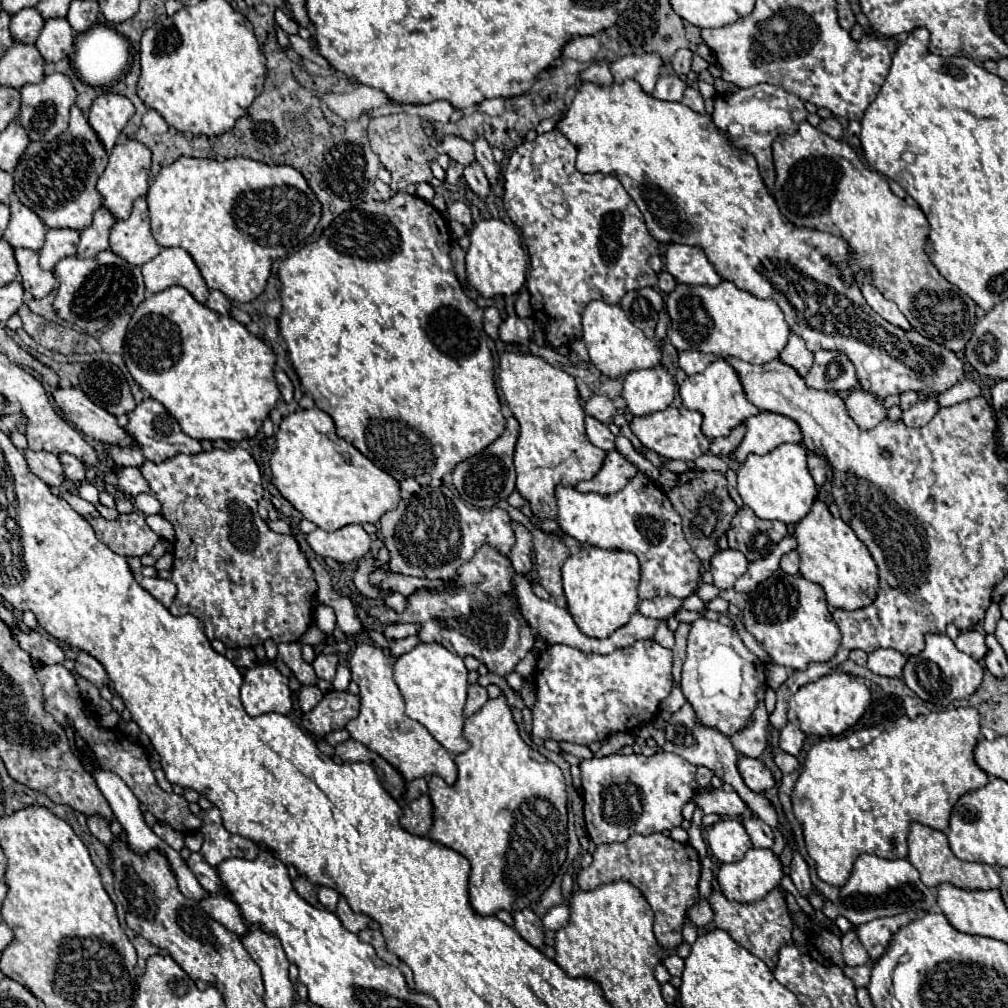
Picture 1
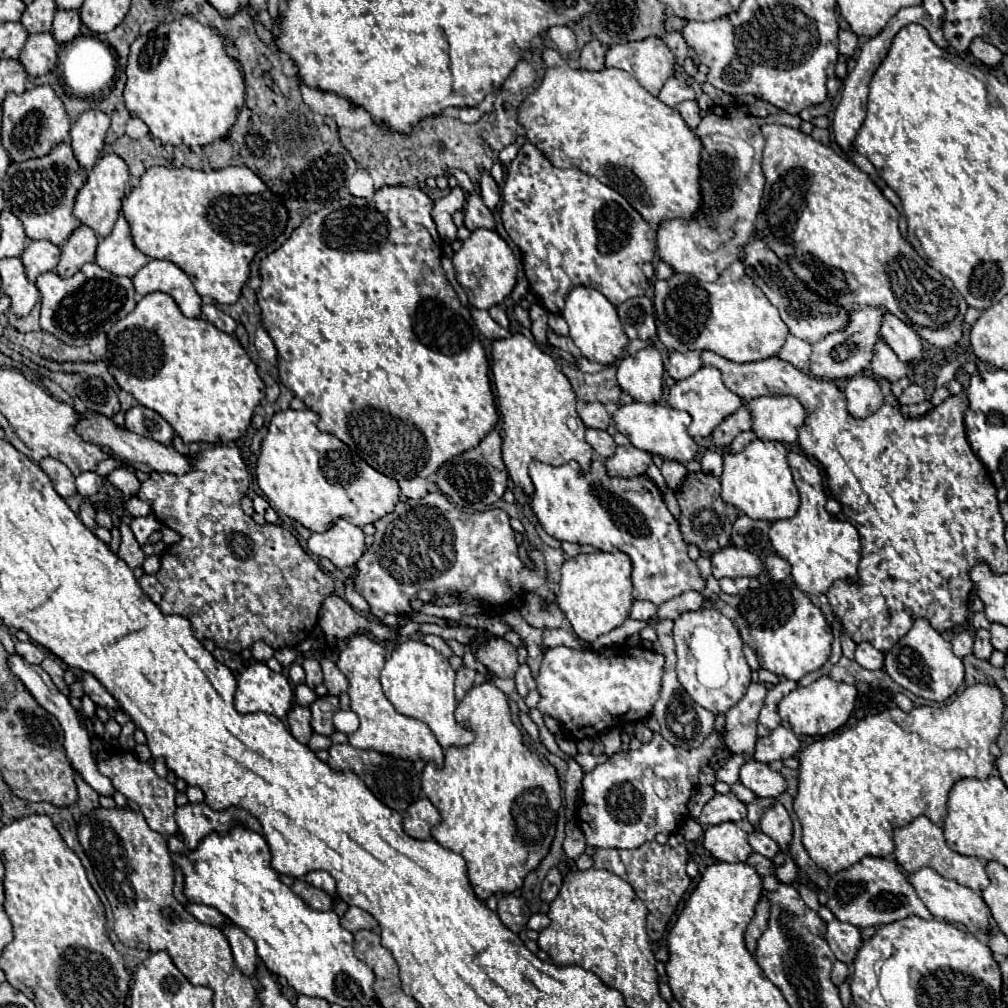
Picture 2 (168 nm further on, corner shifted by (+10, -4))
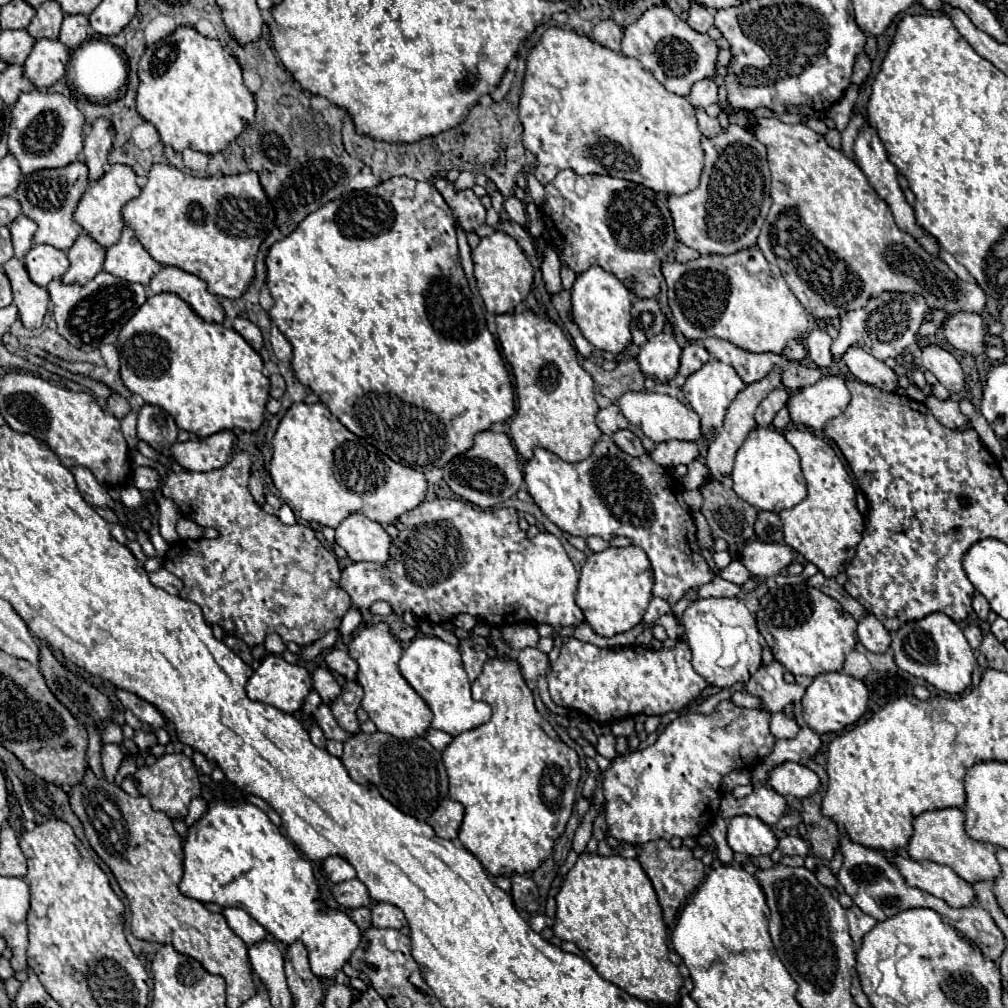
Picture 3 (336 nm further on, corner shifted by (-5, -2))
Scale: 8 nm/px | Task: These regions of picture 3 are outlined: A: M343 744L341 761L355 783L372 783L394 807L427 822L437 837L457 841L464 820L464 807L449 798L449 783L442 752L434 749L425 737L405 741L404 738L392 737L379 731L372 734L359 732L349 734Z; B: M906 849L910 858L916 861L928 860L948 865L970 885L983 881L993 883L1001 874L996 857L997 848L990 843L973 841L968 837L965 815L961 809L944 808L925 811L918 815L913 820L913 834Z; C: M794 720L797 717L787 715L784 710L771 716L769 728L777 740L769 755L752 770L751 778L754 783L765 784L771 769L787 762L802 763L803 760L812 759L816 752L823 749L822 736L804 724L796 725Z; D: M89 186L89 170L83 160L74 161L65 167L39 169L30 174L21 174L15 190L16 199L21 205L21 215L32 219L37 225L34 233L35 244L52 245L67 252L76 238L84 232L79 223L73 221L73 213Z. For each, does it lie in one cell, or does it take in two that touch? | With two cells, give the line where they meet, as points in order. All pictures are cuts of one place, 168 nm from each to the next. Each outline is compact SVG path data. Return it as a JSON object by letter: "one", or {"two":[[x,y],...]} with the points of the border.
{"A":{"two":[[448,798],[445,797],[437,805],[427,821]]},"B":"one","C":{"two":[[801,725],[794,736],[777,740]]},"D":"one"}

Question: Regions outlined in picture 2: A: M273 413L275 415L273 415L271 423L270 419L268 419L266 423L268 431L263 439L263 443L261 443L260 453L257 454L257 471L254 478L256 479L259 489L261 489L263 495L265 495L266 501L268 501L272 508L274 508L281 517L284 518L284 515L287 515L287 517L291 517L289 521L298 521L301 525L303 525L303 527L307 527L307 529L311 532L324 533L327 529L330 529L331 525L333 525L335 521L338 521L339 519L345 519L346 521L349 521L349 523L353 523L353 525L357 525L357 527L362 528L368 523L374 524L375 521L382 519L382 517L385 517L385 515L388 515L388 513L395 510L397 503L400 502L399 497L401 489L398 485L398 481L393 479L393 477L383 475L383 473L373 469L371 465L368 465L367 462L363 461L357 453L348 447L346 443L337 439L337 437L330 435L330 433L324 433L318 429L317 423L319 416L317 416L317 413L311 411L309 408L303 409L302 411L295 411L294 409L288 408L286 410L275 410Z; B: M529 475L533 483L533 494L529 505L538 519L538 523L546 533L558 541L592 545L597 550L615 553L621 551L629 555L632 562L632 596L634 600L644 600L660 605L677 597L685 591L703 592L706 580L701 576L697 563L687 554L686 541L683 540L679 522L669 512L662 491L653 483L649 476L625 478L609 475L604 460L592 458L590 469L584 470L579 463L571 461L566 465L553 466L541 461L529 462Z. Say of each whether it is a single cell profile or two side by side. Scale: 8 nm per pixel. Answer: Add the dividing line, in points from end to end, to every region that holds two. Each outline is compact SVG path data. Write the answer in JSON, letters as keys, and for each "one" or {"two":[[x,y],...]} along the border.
{"A":"one","B":"one"}

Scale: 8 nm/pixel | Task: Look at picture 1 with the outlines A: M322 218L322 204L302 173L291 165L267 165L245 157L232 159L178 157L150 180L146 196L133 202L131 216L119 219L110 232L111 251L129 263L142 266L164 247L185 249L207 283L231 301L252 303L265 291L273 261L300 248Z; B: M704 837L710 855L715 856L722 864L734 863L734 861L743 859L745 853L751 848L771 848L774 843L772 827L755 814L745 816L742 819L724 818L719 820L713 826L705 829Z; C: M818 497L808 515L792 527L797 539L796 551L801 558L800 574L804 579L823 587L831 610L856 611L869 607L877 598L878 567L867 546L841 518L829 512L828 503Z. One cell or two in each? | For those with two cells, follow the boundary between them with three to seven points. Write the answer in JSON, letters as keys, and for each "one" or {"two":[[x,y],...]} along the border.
{"A":{"two":[[146,196],[150,233],[161,248]]},"B":{"two":[[741,819],[742,826],[750,838],[752,847]]},"C":"one"}

